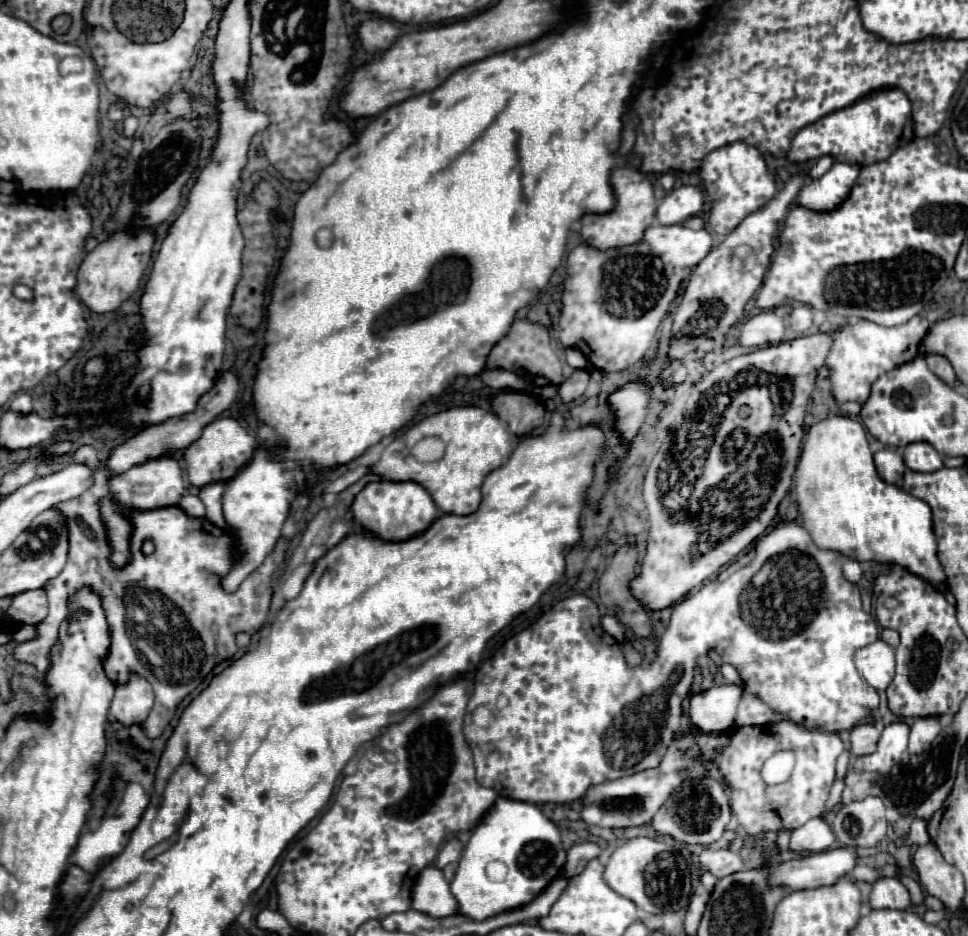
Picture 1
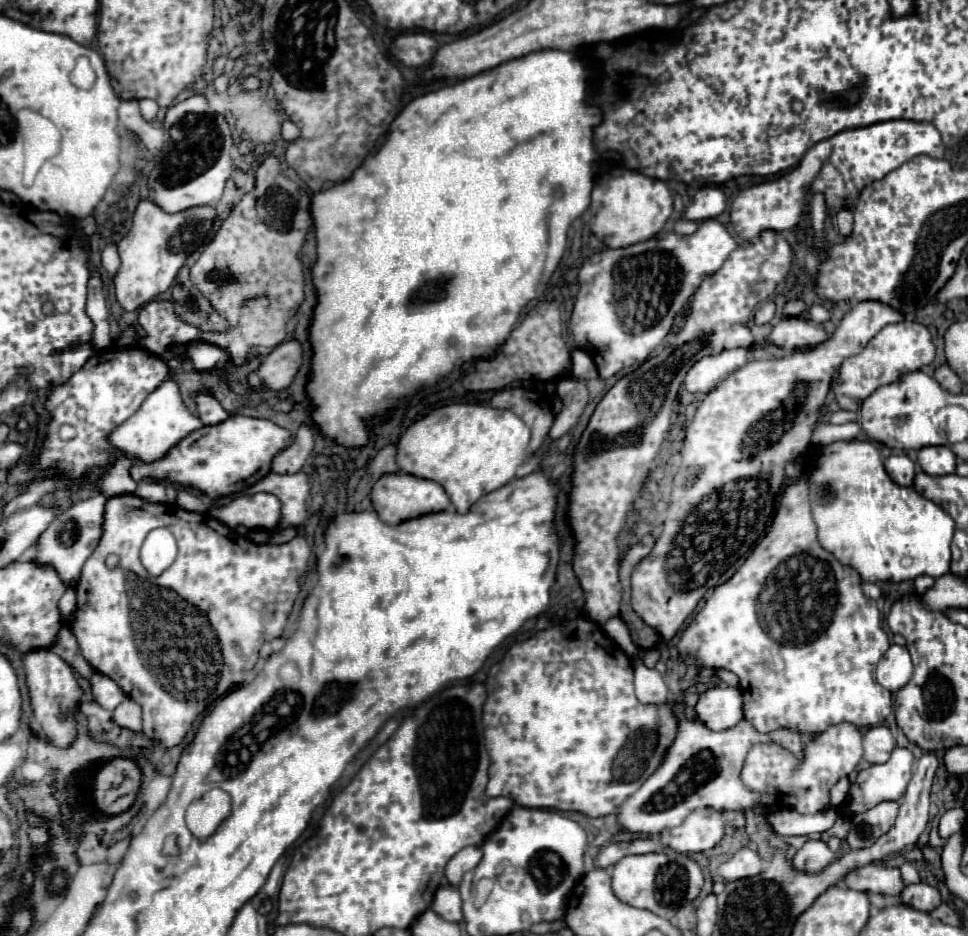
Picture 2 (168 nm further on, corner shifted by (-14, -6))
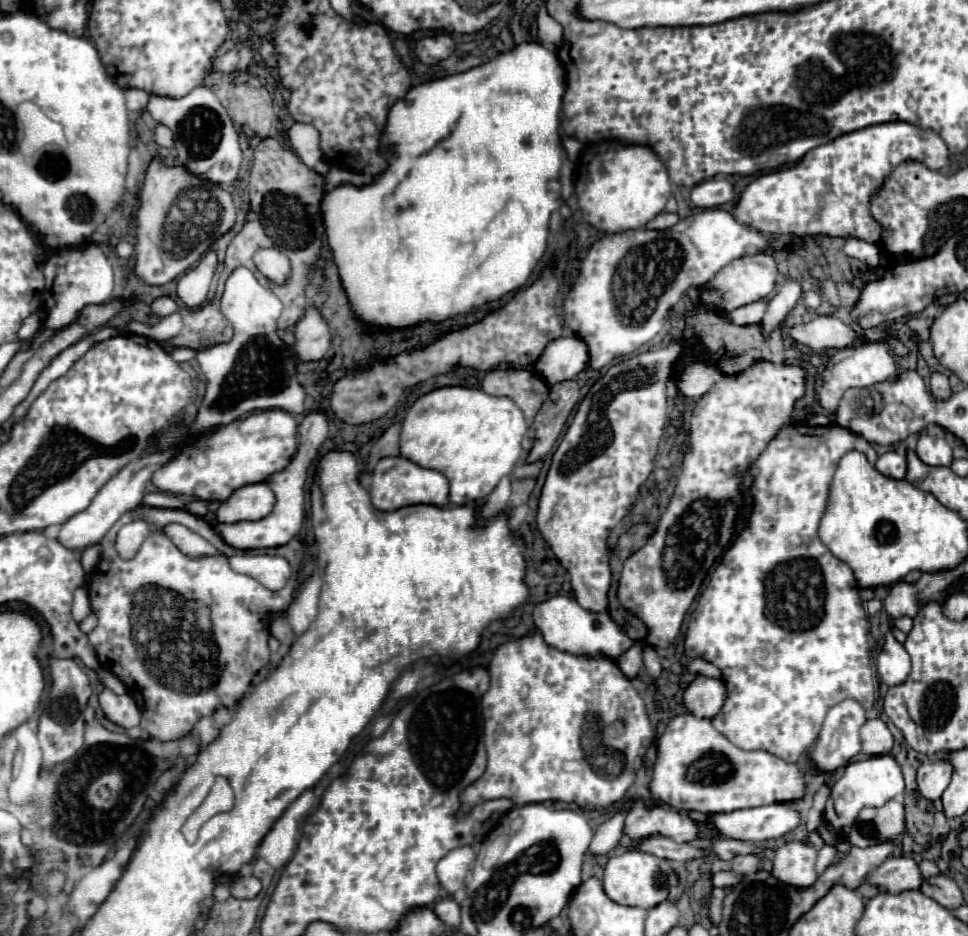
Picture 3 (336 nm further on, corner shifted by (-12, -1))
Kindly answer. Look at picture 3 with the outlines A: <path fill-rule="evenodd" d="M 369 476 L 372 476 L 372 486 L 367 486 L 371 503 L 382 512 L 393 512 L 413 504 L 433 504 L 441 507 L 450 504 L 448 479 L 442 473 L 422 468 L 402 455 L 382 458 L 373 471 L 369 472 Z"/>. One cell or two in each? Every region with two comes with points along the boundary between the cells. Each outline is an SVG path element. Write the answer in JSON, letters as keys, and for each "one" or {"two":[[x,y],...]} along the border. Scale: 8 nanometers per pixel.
{"A":"one"}

